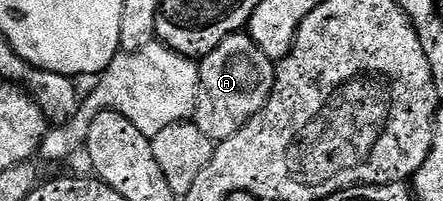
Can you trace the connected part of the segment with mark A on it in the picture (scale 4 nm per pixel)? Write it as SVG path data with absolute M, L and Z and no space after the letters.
M236 33L225 37L217 49L202 56L199 63L199 101L193 121L205 137L222 141L233 137L269 101L275 84L276 64L259 48L250 35Z

